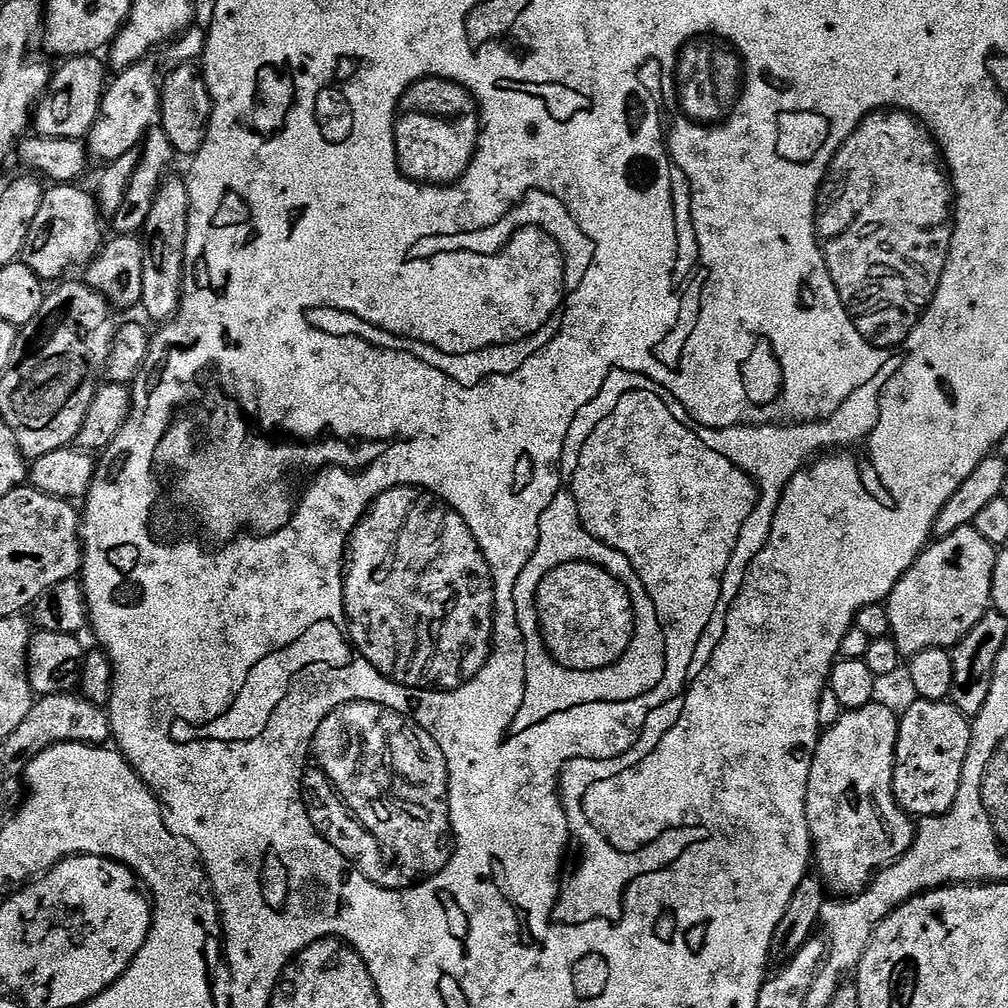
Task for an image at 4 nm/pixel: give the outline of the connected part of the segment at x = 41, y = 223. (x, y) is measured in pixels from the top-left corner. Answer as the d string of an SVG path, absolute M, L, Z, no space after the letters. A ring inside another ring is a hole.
M70 183L49 187L42 198L42 206L38 206L38 214L34 217L34 222L30 222L30 234L26 234L22 263L30 266L30 270L34 270L34 274L38 274L40 279L45 282L56 279L59 281L61 279L59 276L63 272L68 272L71 268L78 267L79 264L81 266L91 264L106 240L106 235L104 236L103 230L100 229L102 213L93 193L91 191L83 192L82 189L76 187L80 186Z

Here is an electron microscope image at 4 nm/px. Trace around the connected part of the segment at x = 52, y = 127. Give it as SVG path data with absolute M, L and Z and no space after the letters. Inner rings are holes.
M96 54L90 56L73 56L71 58L65 59L61 64L64 65L62 65L60 69L57 67L52 73L51 80L48 81L47 94L40 99L40 103L37 104L34 109L34 132L35 135L45 136L46 138L70 138L71 140L84 140L85 137L87 137L88 131L94 126L94 122L98 118L98 110L102 106L102 98L104 97L104 90L106 87L106 76L104 80L104 68L106 72L106 64L105 61Z

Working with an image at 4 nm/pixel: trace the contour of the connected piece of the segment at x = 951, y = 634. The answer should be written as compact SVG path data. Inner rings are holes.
M971 526L929 543L886 601L892 627L890 639L898 646L901 657L911 658L931 648L951 650L982 622L992 608L997 551L997 545L986 542Z

